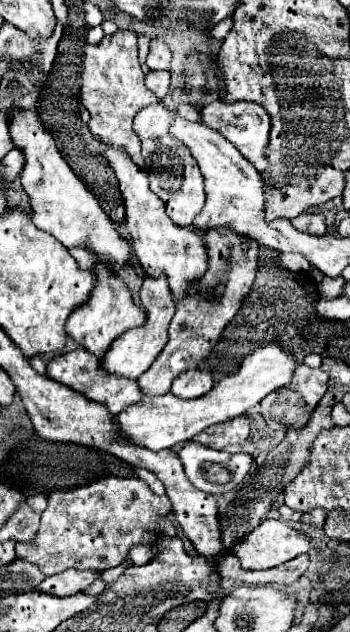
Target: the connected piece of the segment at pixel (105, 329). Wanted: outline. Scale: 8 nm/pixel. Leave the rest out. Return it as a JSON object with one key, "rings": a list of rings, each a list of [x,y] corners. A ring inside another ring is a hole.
{"rings":[[[95,262],[93,266],[93,276],[95,276],[95,286],[89,294],[89,298],[75,308],[75,312],[71,312],[65,330],[67,334],[81,344],[83,348],[87,348],[91,354],[95,354],[97,358],[101,358],[105,354],[105,348],[119,338],[123,332],[127,332],[129,328],[141,326],[143,324],[143,310],[139,306],[133,304],[133,298],[129,294],[129,288],[125,286],[125,282],[107,266],[107,262]]]}

